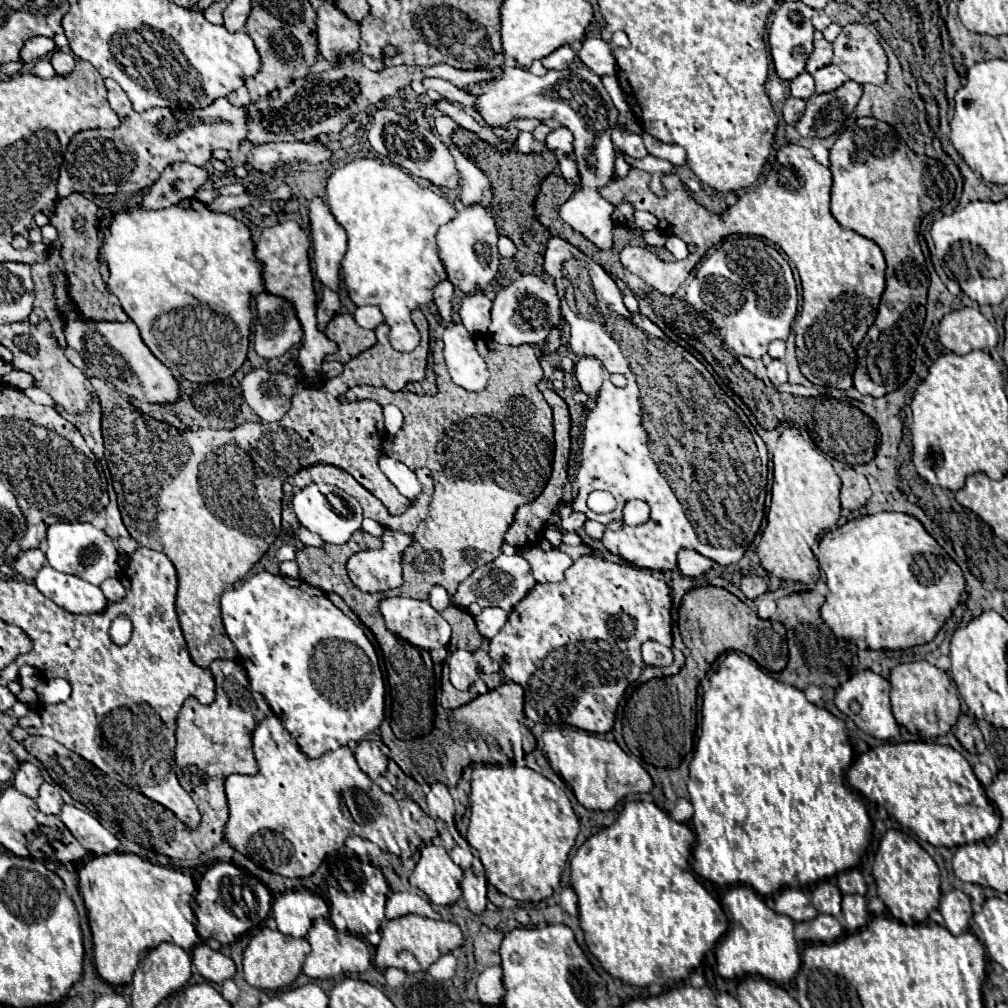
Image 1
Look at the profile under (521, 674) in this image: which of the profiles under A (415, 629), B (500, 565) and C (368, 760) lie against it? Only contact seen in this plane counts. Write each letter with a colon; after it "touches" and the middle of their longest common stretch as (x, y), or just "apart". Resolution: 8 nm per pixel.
A: apart
B: touches (523, 598)
C: apart

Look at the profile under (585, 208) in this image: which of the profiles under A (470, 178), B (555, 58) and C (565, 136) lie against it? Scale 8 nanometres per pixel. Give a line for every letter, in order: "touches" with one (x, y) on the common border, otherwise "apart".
A: apart
B: touches (562, 68)
C: touches (571, 134)

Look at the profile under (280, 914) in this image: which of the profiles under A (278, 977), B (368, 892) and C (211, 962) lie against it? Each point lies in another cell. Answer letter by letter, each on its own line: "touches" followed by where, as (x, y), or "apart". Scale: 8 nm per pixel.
A: touches (289, 935)
B: touches (325, 899)
C: apart

